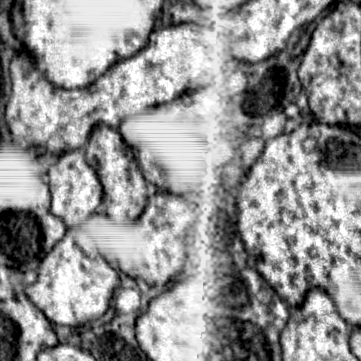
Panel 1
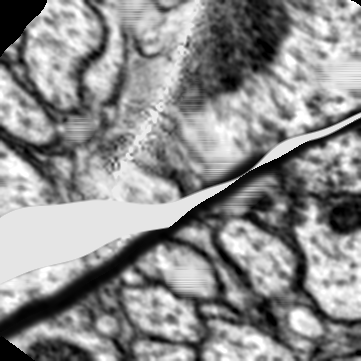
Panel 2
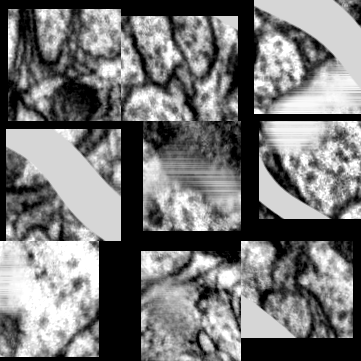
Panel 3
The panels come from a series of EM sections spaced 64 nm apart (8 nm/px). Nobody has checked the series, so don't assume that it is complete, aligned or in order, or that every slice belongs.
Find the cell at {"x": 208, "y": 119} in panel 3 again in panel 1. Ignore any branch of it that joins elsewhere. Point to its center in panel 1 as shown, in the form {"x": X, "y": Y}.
{"x": 198, "y": 113}

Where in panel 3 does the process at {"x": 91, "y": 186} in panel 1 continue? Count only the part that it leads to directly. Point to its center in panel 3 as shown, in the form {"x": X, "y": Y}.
{"x": 153, "y": 31}

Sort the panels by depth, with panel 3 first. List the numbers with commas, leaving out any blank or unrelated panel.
3, 2, 1

